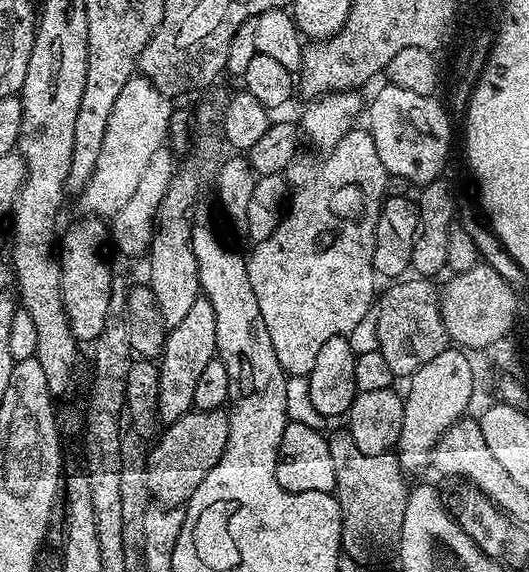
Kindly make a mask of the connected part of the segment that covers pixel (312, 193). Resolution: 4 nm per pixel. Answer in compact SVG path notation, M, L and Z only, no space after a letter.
M355 127L347 135L343 135L343 139L339 139L335 148L328 150L326 157L329 158L319 165L313 178L292 194L279 227L275 227L275 231L271 231L271 235L267 235L267 239L256 242L252 246L253 250L248 250L245 263L247 275L251 279L251 288L255 290L255 300L259 302L259 312L263 314L263 323L267 323L267 335L271 335L271 347L275 347L275 355L279 355L279 363L289 377L308 377L311 367L315 367L315 358L319 355L319 347L323 347L323 343L327 343L327 339L349 334L351 327L358 325L359 319L363 319L363 315L370 313L375 305L375 293L373 297L375 235L377 234L377 220L381 203L386 198L385 184L389 174L383 167L383 159L379 159L379 151L375 151L375 139L365 127Z

